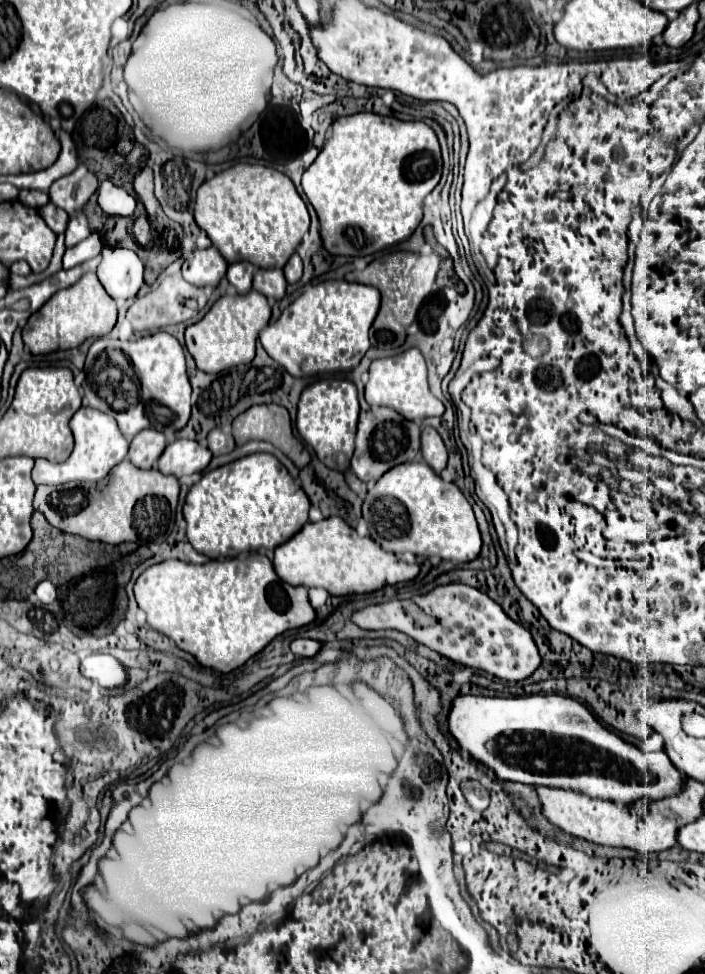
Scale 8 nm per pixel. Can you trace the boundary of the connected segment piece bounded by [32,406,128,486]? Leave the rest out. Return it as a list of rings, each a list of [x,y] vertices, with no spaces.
[[[82,406],[70,420],[70,428],[76,440],[76,446],[70,454],[68,460],[64,462],[48,462],[44,458],[36,460],[36,466],[32,470],[34,484],[46,484],[46,486],[58,486],[66,484],[72,480],[82,480],[82,482],[100,482],[108,476],[108,472],[126,458],[128,454],[128,440],[118,432],[118,424],[112,416],[98,412],[90,406]]]

